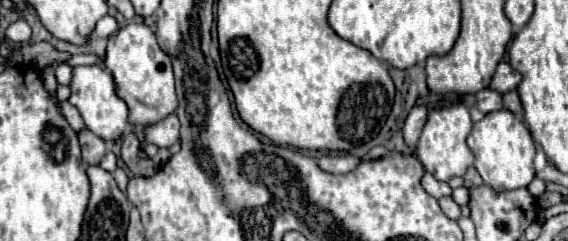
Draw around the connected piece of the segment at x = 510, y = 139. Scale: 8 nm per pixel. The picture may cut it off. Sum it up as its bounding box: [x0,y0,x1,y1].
[467,109,535,191]

